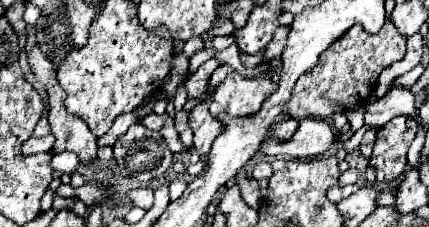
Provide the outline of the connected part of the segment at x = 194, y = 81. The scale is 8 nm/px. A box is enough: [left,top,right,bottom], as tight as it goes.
[184,59,220,99]

